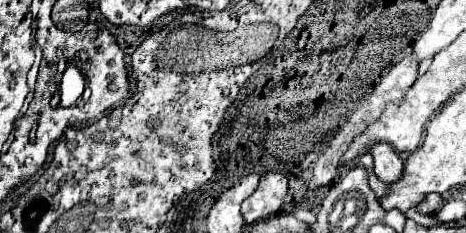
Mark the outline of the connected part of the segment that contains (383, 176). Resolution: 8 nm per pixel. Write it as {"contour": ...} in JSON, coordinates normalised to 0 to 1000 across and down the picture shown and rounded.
{"contour":[[[809,609],[796,635],[796,670],[800,670],[800,738],[818,781],[835,790],[835,781],[848,781],[852,764],[861,764],[865,687],[835,618]]]}

